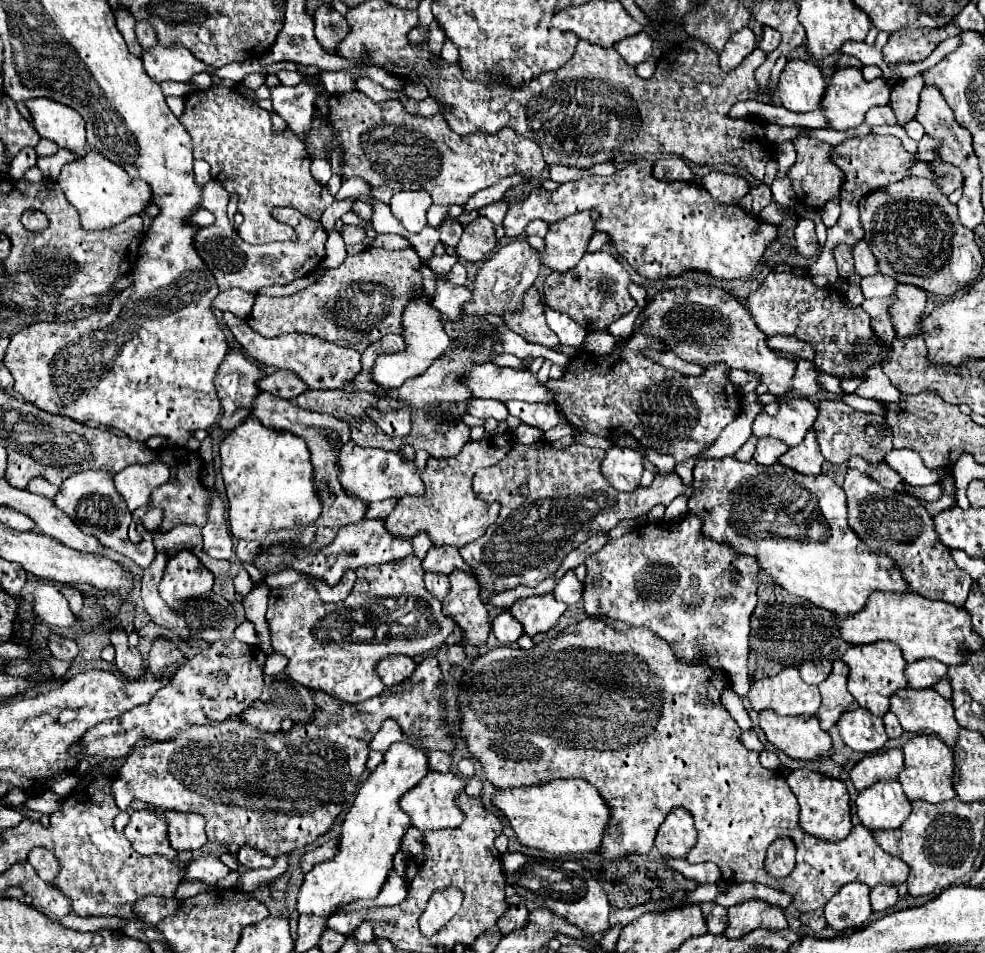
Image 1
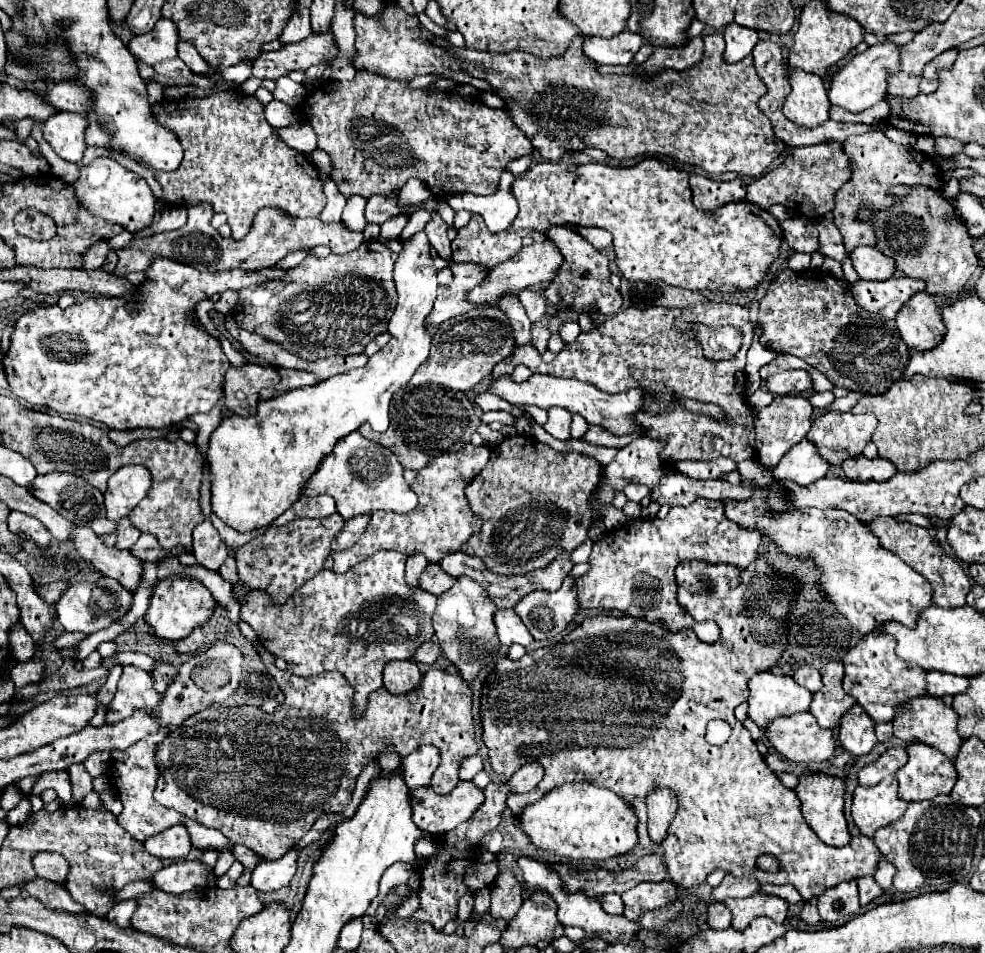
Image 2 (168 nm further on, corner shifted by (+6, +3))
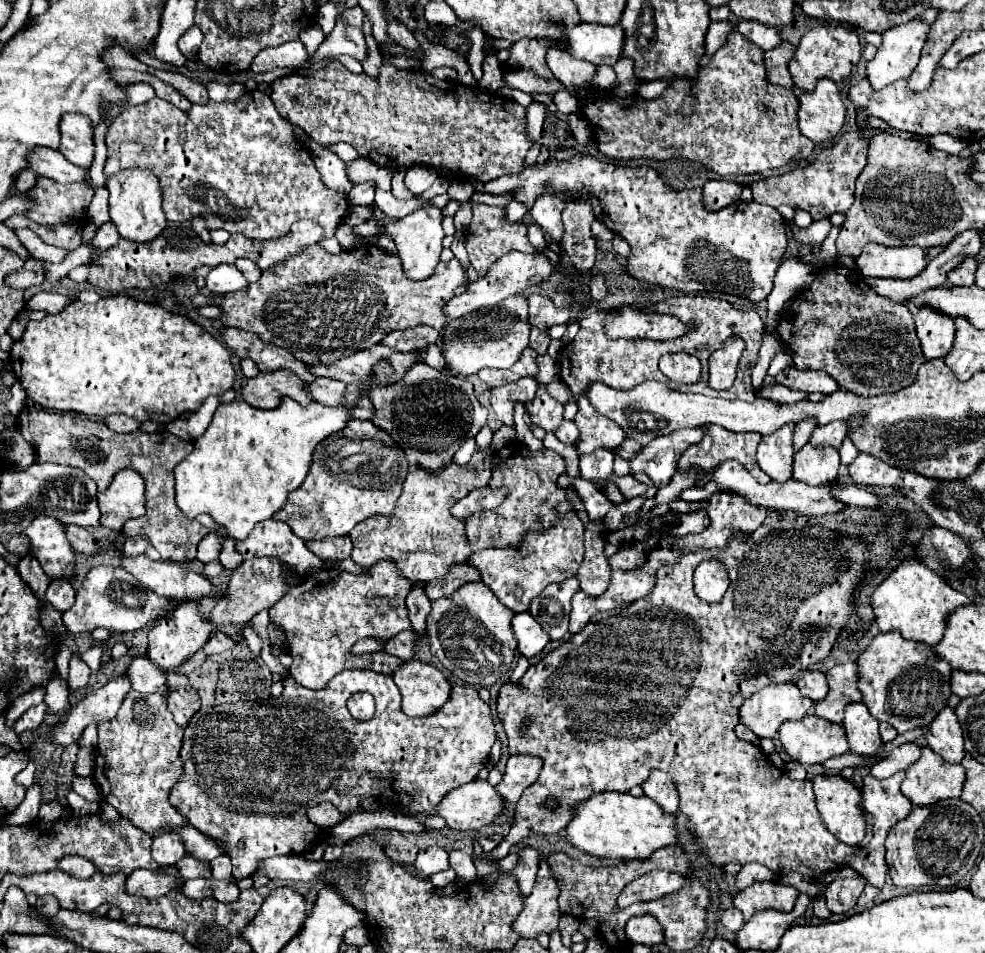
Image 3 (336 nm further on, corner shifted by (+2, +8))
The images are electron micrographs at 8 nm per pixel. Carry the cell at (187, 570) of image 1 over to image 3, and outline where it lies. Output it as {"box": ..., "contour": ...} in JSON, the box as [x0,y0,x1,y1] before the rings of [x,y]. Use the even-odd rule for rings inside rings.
{"box":[147,602,213,672],"contour":[[[181,602],[181,606],[177,610],[173,610],[173,614],[157,620],[153,630],[149,632],[147,656],[163,672],[177,670],[185,660],[189,660],[195,652],[199,652],[205,646],[205,642],[211,638],[213,624],[205,622],[205,616],[197,610],[197,606],[199,604],[193,604],[193,602]]]}

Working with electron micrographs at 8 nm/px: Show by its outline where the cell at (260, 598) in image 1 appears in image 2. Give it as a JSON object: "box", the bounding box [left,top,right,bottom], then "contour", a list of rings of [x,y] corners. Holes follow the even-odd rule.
{"box":[219,555,237,583],"contour":[[[229,555],[229,557],[225,559],[225,563],[221,565],[219,573],[221,573],[223,579],[227,579],[227,581],[231,581],[231,583],[237,581],[237,567],[235,567],[235,557],[233,557],[233,555]]]}

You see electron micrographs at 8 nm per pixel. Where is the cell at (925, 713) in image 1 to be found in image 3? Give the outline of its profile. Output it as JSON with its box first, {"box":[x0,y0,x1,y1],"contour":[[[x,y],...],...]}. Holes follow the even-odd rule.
{"box":[927,708,965,764],"contour":[[[945,708],[931,724],[927,732],[927,742],[929,748],[943,756],[945,762],[951,764],[961,764],[965,750],[963,750],[963,730],[957,722],[957,716],[953,708]]]}

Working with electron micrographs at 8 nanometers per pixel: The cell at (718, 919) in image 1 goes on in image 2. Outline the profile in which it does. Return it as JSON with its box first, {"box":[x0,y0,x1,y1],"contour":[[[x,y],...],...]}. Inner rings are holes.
{"box":[707,903,731,929],"contour":[[[711,903],[707,909],[707,927],[709,929],[727,929],[731,927],[731,913],[723,903]]]}

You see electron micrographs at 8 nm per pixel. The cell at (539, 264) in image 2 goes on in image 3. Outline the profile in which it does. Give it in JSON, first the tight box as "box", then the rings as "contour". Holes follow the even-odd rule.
{"box":[443,252,553,326],"contour":[[[509,252],[507,256],[499,258],[493,268],[487,272],[487,276],[475,280],[469,284],[467,292],[461,294],[461,296],[453,296],[443,312],[445,312],[445,326],[449,326],[451,320],[455,318],[461,318],[473,310],[479,310],[479,308],[485,308],[485,306],[493,306],[501,300],[505,300],[507,296],[515,296],[515,294],[521,294],[523,290],[527,290],[529,286],[535,286],[535,284],[541,284],[543,280],[547,280],[553,272],[553,266],[551,262],[547,260],[545,254],[541,252],[535,252],[535,254],[523,254],[523,252]]]}

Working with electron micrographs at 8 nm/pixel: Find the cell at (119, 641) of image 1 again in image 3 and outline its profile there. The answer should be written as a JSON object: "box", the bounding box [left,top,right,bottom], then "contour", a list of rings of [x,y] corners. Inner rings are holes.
{"box":[93,690,187,834],"contour":[[[131,690],[123,700],[117,718],[99,724],[93,780],[97,782],[103,800],[145,832],[153,834],[163,826],[187,824],[187,820],[169,804],[169,792],[183,770],[179,758],[181,740],[183,730],[177,728],[167,710],[167,698],[159,694],[139,694]]]}

